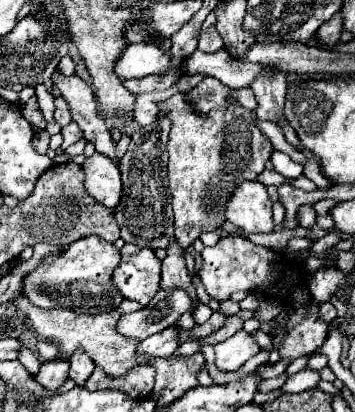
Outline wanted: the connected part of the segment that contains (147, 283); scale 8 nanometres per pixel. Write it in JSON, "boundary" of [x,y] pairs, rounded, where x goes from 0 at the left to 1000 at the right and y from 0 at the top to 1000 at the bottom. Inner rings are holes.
{"boundary":[[[349,595],[344,633],[315,667],[315,687],[355,726],[377,726],[394,740],[417,740],[451,701],[451,629],[428,604]]]}

